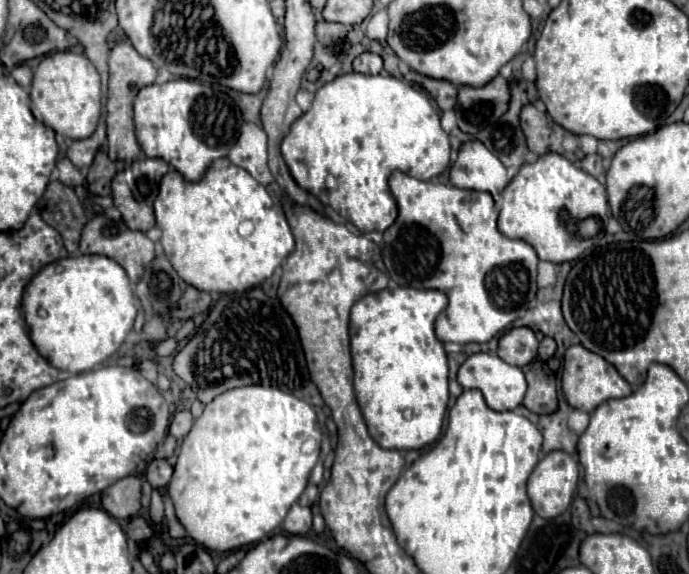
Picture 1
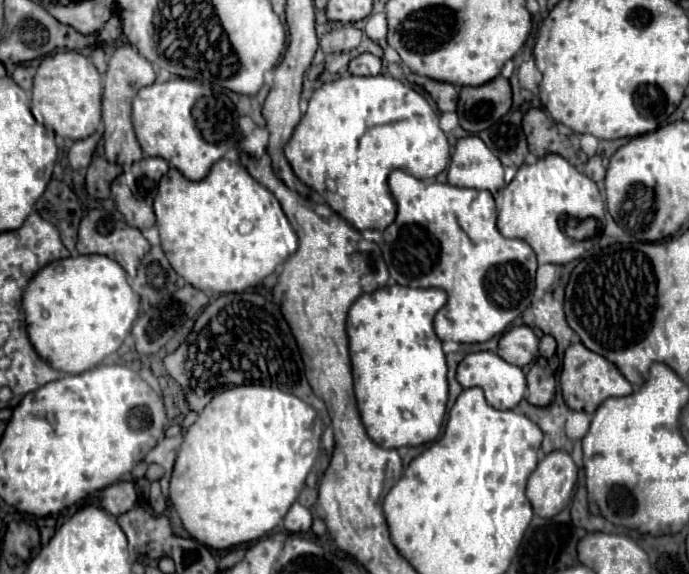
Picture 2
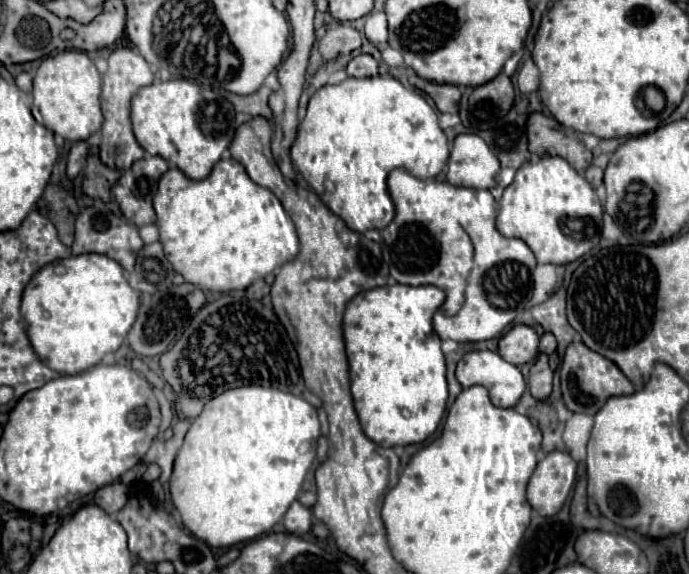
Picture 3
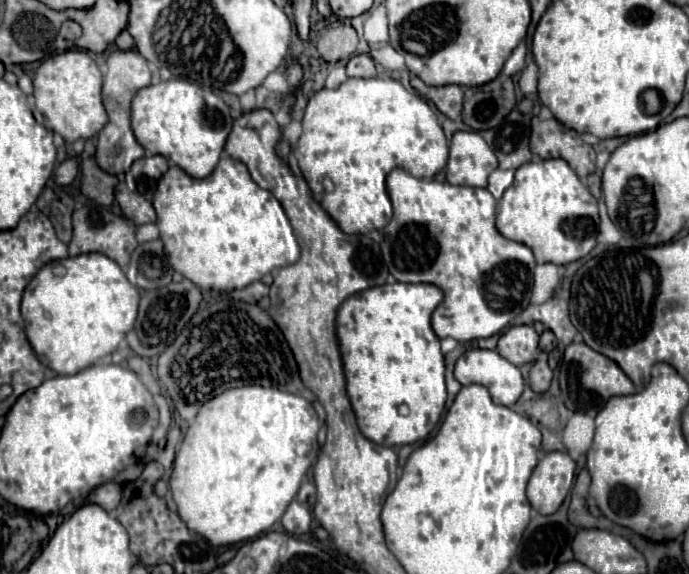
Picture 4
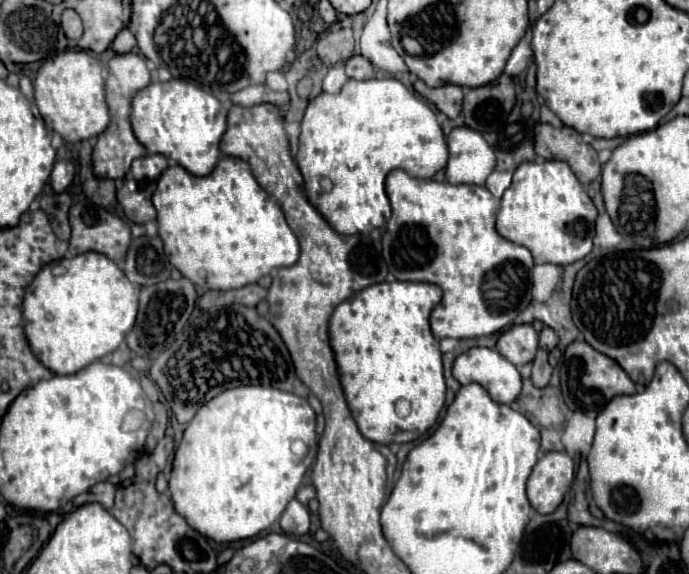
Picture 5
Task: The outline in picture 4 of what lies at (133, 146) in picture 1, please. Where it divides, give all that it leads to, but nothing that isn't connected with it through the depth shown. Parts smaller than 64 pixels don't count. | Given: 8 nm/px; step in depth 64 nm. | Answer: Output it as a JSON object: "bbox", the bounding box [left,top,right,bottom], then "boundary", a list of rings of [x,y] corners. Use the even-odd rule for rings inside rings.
{"bbox":[96,50,152,174],"boundary":[[[116,50],[108,56],[106,62],[108,62],[108,74],[104,76],[102,100],[104,100],[104,108],[110,120],[98,134],[96,160],[102,170],[110,174],[124,174],[134,160],[144,156],[144,148],[136,142],[132,128],[130,128],[130,100],[136,88],[144,88],[150,84],[152,74],[148,70],[148,62],[136,50]]]}

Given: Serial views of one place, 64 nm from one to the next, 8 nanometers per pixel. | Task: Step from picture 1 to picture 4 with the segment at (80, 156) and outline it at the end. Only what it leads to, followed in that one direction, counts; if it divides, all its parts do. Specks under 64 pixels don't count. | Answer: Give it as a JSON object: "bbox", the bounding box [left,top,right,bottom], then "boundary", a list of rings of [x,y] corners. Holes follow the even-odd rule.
{"bbox":[56,158,78,184],"boundary":[[[68,158],[60,164],[58,172],[56,172],[56,182],[58,184],[70,184],[78,174],[78,158]]]}

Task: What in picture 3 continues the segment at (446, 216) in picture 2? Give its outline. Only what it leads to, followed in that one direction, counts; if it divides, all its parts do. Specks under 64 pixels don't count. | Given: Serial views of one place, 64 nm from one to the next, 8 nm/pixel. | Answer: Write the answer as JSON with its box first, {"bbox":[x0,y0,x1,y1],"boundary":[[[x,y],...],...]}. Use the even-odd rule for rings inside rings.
{"bbox":[382,170,536,342],"boundary":[[[392,170],[388,174],[388,190],[396,206],[396,216],[390,226],[384,228],[382,256],[390,268],[390,276],[408,286],[432,284],[446,292],[446,302],[434,316],[434,330],[442,340],[456,342],[480,342],[500,336],[508,324],[522,312],[532,298],[532,272],[536,258],[522,240],[504,238],[496,226],[496,200],[490,190],[472,190],[452,186],[448,182],[420,180],[406,170]]]}

